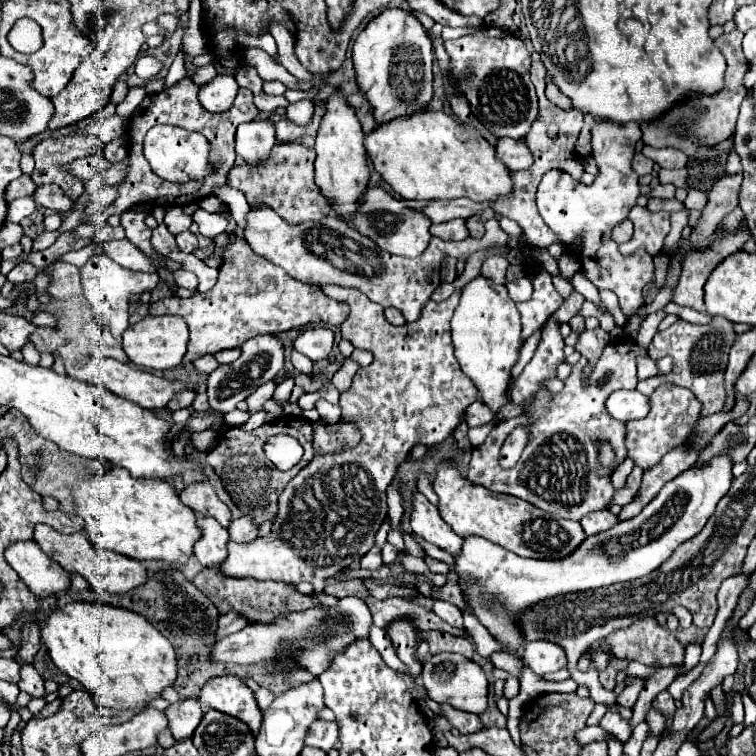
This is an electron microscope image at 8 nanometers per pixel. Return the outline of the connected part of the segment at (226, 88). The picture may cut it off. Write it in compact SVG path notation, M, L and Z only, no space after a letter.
M216 75L216 79L208 85L200 87L198 99L204 109L210 113L224 113L228 107L232 107L238 93L238 83L230 75Z

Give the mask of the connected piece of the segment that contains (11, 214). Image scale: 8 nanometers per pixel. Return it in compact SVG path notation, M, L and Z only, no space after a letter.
M28 195L28 197L20 197L20 199L14 199L12 203L8 203L8 221L12 223L20 223L24 217L32 215L34 209L36 209L36 201L32 201L34 197Z

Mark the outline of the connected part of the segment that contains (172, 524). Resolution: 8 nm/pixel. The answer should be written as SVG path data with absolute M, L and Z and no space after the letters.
M110 467L102 475L84 479L84 483L76 489L74 505L76 505L76 515L84 521L84 531L88 533L88 537L98 547L120 553L124 557L130 557L136 561L156 559L156 561L170 563L176 569L182 569L192 555L196 555L196 559L202 563L202 567L218 567L228 557L226 545L230 541L230 535L224 527L220 527L220 523L216 523L214 519L208 519L204 515L198 515L198 523L200 523L200 527L198 527L196 513L178 499L178 495L172 491L172 487L168 487L168 483L148 483L148 479L132 479L132 475L128 475L128 471L124 471L122 467Z

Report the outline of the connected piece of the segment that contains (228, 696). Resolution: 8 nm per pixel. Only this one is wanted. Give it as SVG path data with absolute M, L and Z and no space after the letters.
M234 675L210 679L200 693L200 703L206 709L216 709L240 719L242 723L248 725L254 737L258 735L262 723L262 711L256 705L254 693L242 679Z

